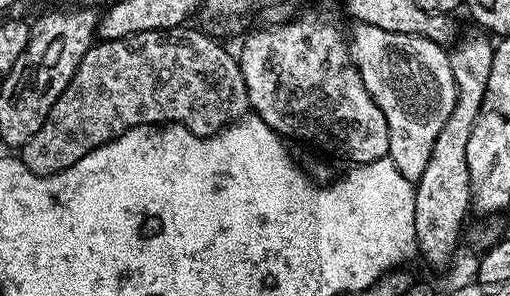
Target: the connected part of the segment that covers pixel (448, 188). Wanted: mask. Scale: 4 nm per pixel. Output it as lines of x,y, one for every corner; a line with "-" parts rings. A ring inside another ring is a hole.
469,37
462,45
452,46
449,62
457,88
457,102
451,111
451,119
443,123
443,131
439,131
439,139
435,139
435,147
431,147
431,159
427,159
423,175
415,182
416,252
419,257
421,253
429,265
445,265
452,259
461,237
461,224
471,213
467,139
471,139
471,127
487,91
487,75
491,75
494,42
485,37

